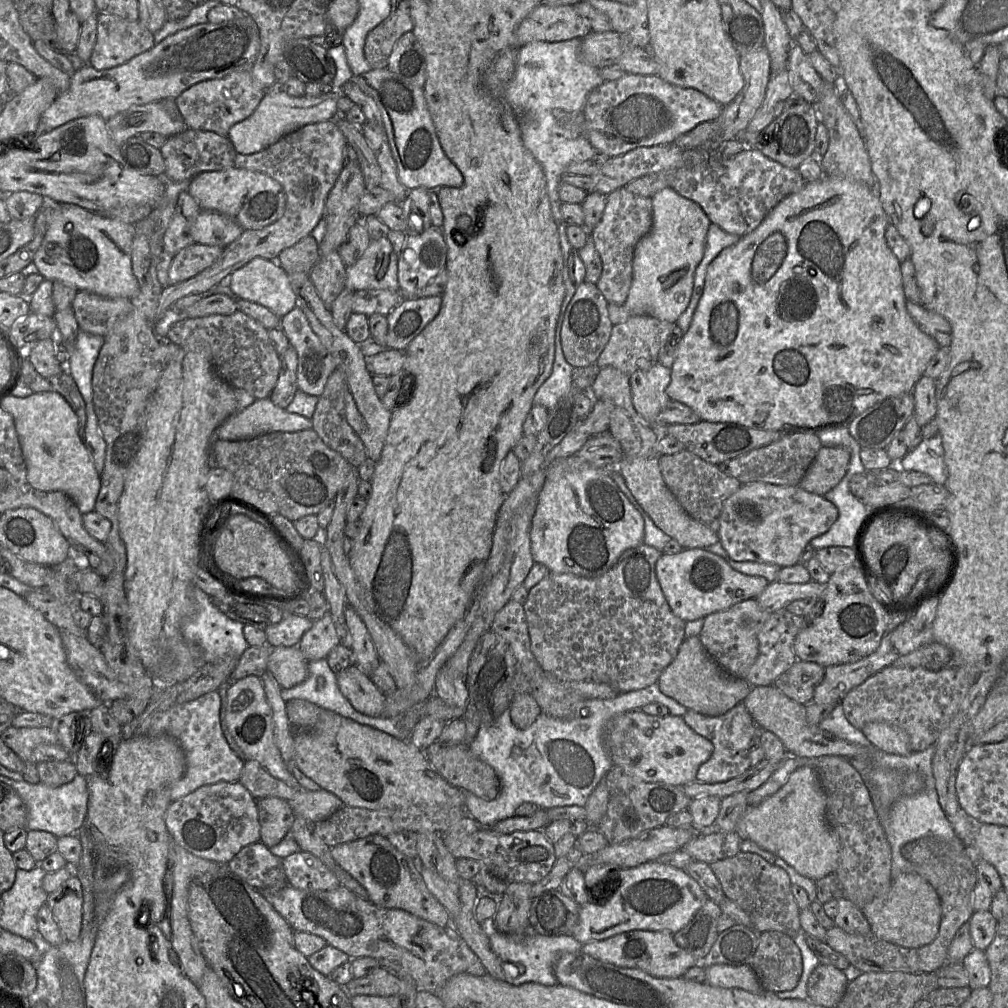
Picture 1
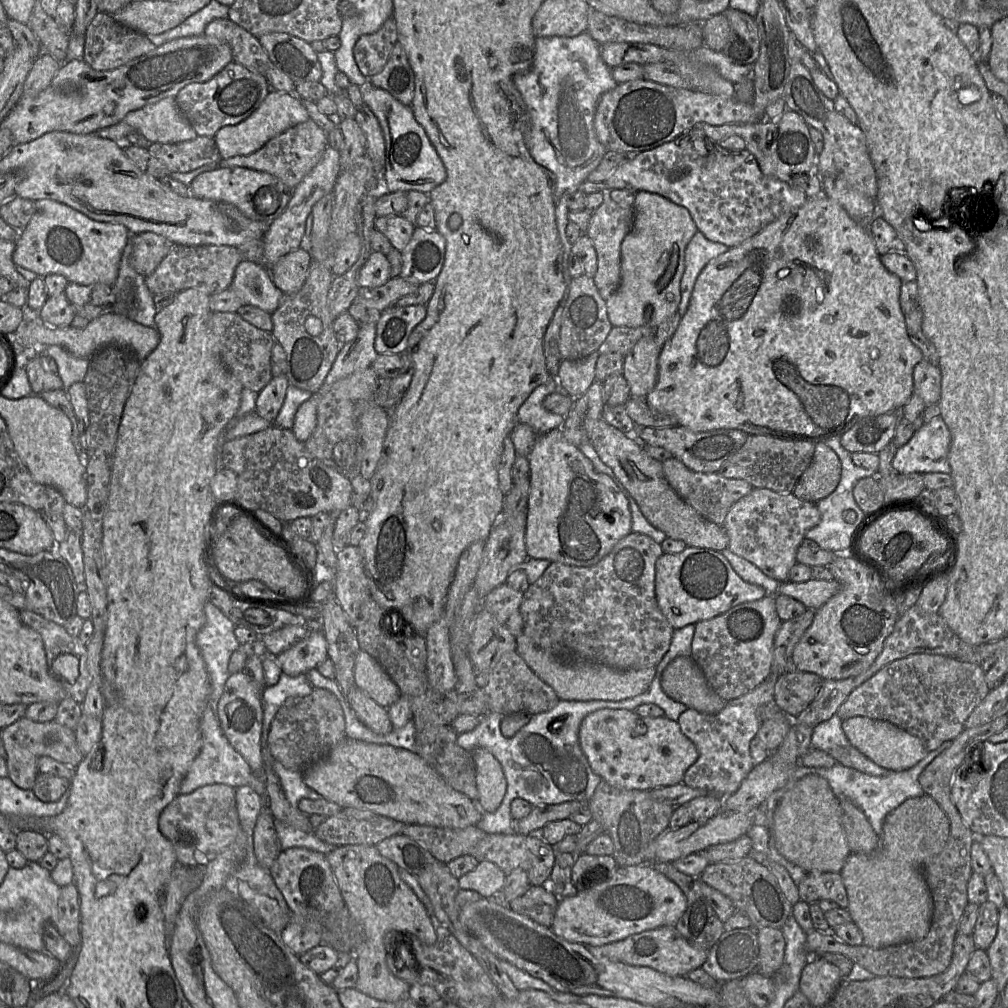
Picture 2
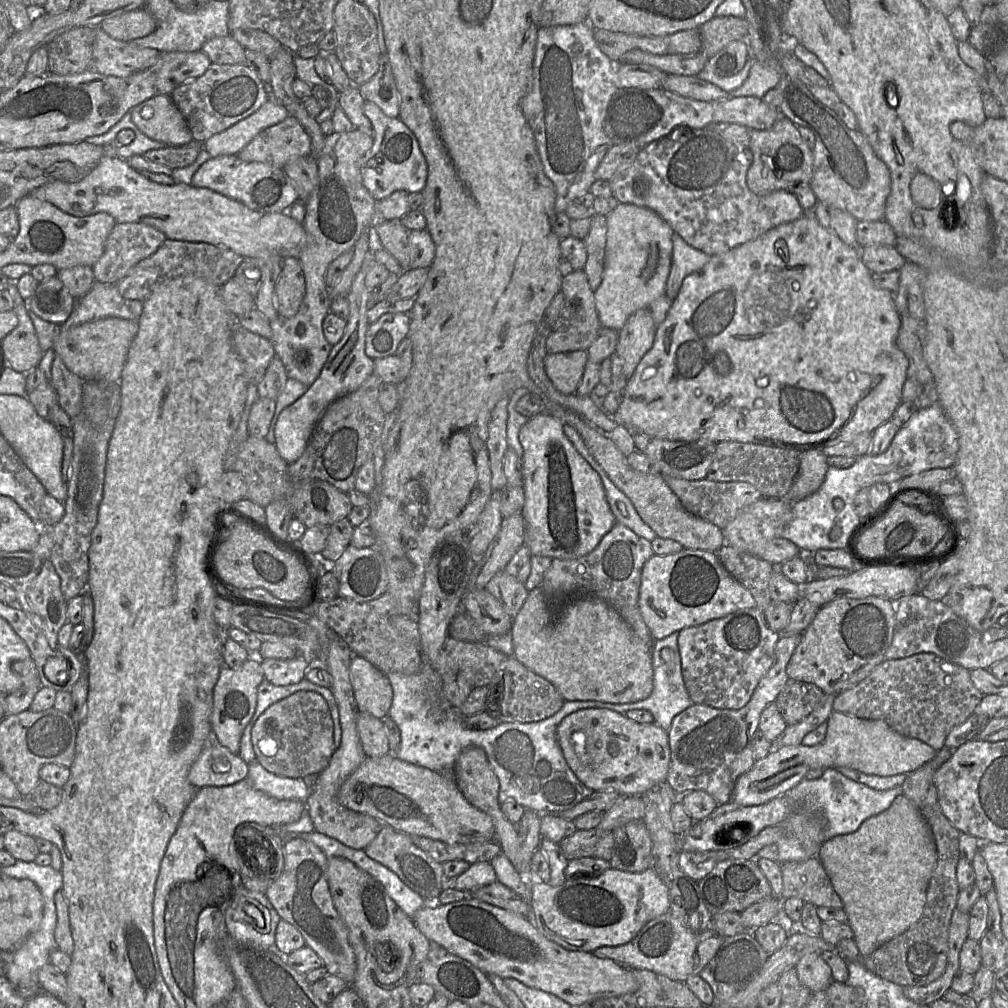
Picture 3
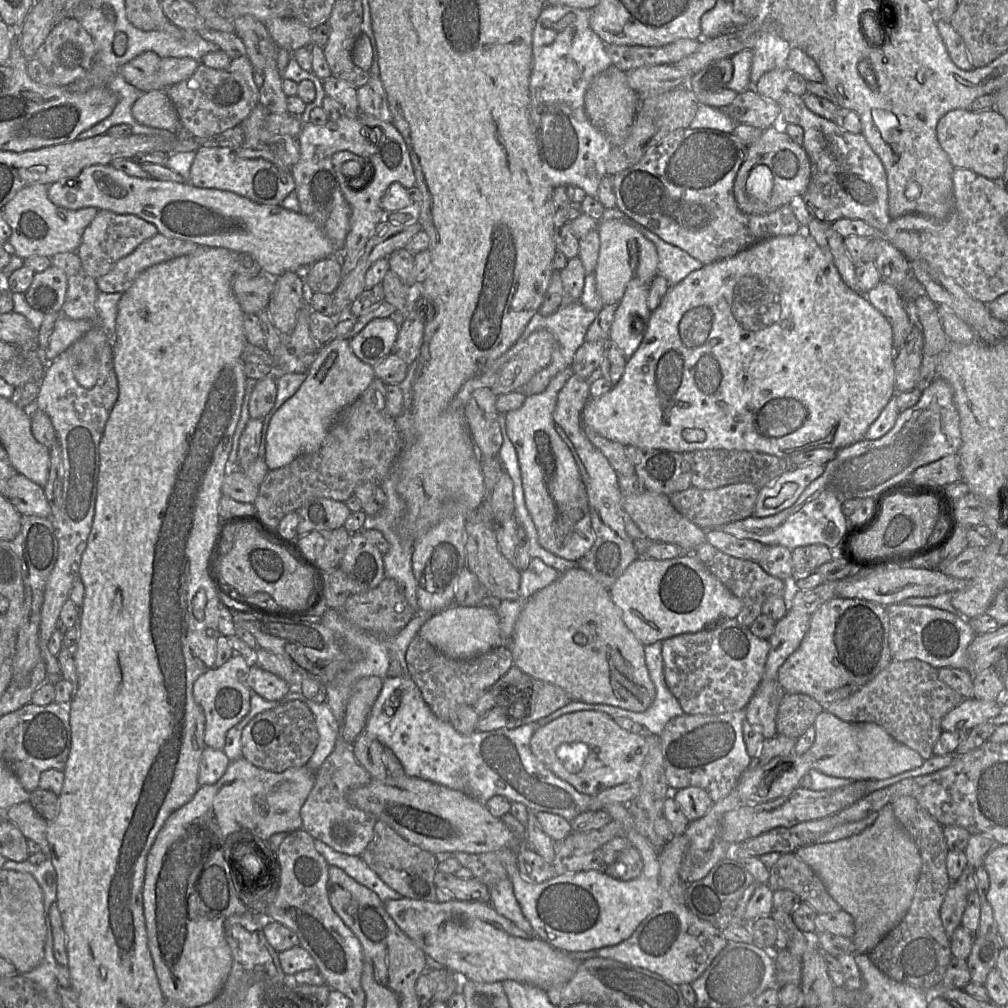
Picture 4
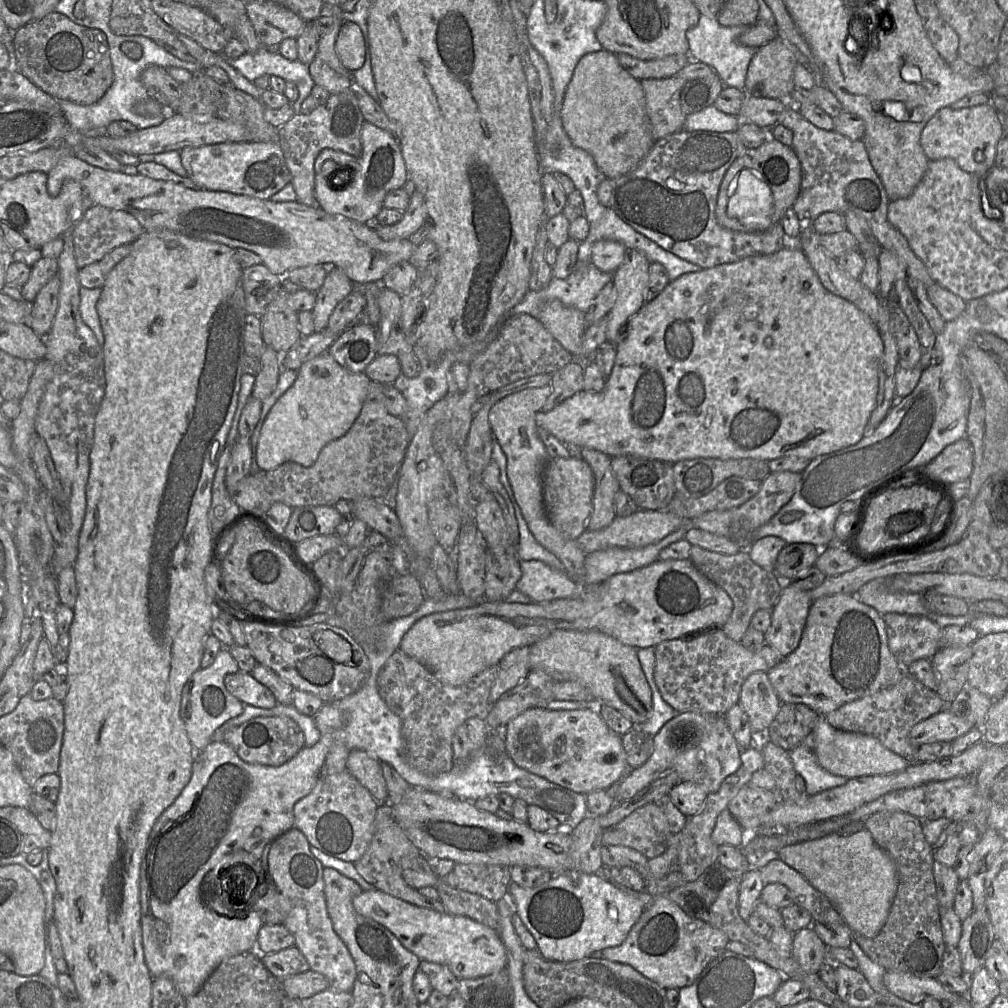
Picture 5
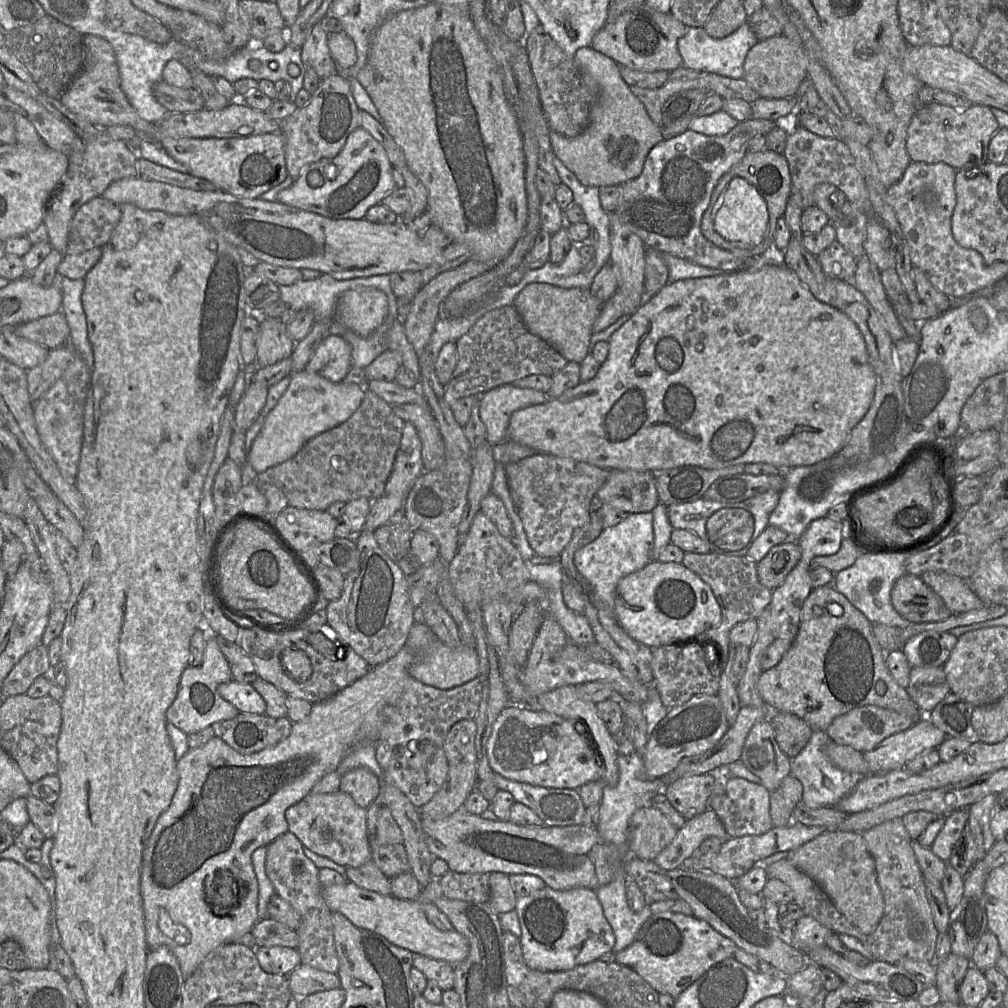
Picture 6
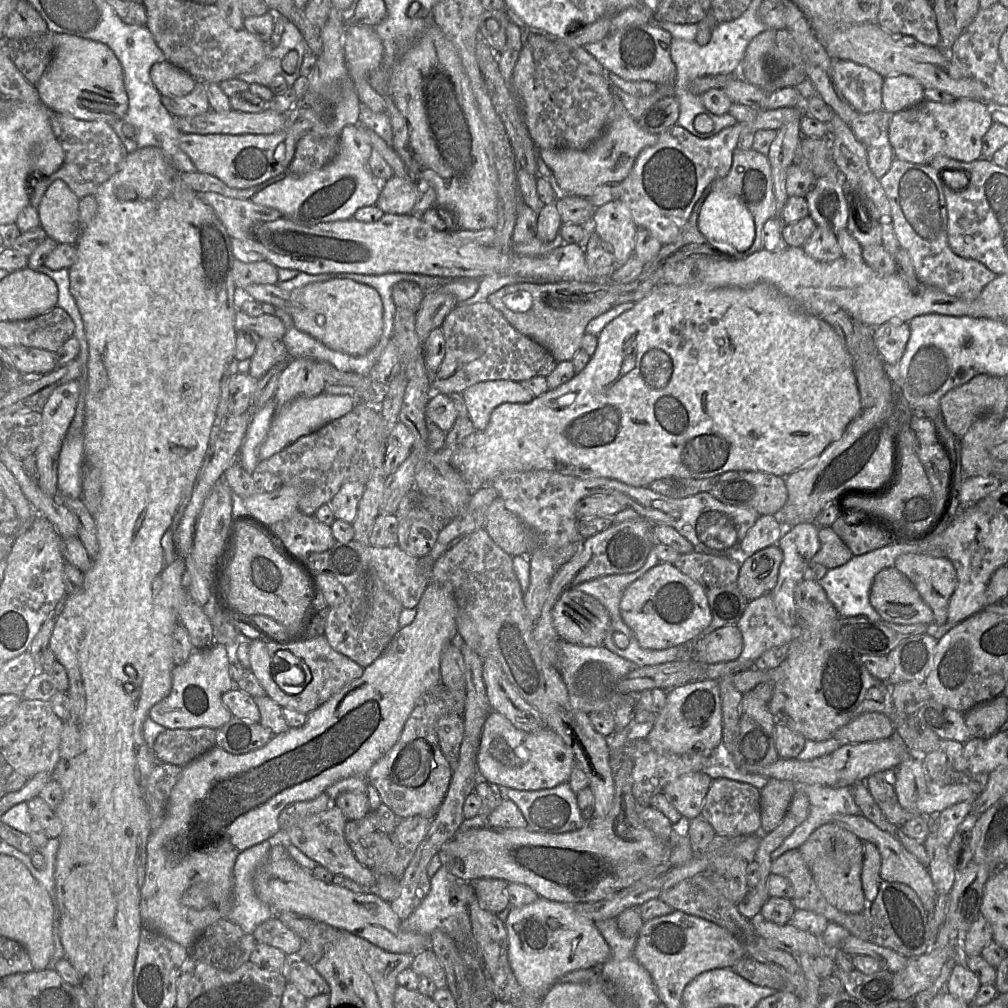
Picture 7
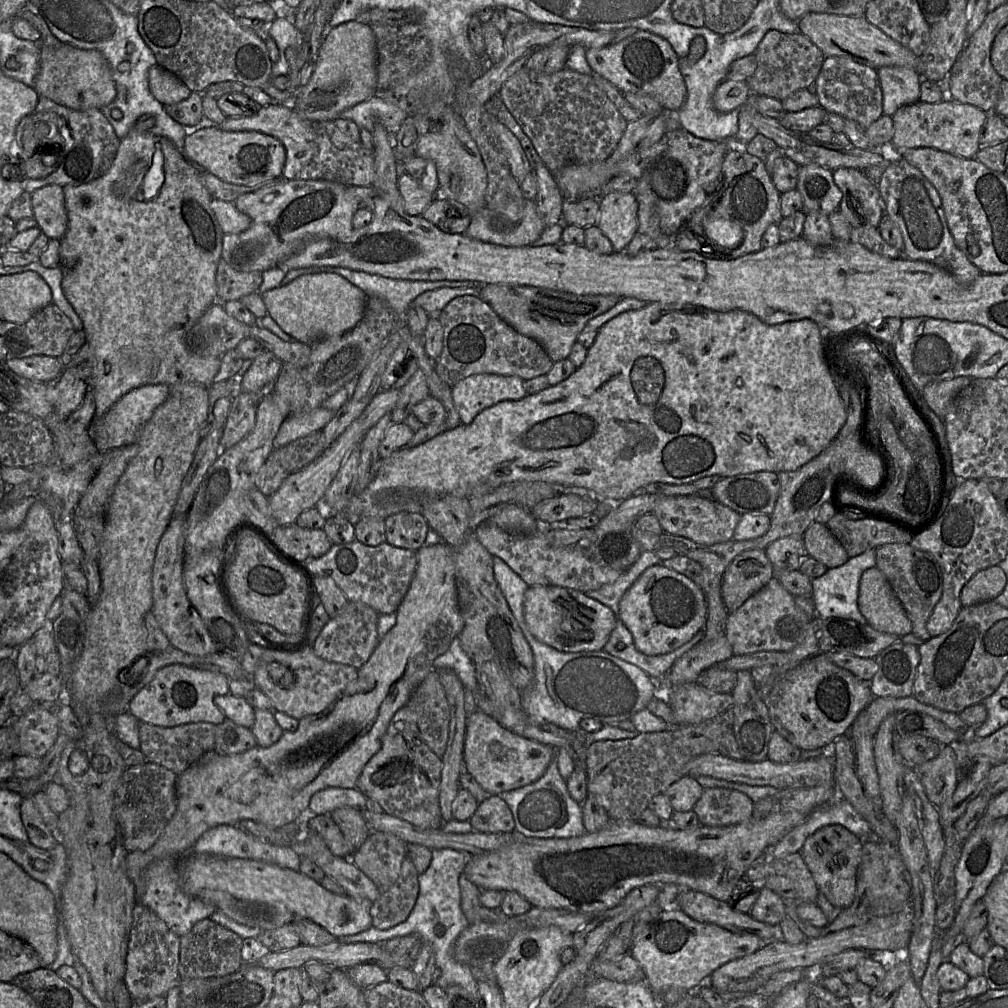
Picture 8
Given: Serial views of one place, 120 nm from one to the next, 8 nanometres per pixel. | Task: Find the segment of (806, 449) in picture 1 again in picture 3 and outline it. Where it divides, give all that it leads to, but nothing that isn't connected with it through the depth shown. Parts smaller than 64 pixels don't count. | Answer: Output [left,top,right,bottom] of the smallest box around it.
[705,442,801,498]

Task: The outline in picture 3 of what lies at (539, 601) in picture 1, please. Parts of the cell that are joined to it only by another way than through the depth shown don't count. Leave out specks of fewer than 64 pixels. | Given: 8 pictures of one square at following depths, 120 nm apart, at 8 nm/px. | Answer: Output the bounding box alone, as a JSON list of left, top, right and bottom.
[539,522,654,646]

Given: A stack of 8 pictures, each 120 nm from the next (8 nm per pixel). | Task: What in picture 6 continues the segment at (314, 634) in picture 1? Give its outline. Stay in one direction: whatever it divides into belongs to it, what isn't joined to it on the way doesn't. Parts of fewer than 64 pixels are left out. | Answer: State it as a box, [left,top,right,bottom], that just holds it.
[218,680,266,714]

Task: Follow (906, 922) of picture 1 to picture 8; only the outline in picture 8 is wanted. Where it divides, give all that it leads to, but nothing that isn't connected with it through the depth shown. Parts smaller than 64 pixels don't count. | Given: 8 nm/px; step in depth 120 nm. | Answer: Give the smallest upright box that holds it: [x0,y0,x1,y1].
[799,824,862,909]

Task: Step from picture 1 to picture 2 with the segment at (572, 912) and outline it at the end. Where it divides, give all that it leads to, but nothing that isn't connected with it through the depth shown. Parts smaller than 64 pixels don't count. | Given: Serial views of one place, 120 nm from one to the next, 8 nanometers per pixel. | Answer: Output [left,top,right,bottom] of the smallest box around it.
[507,886,559,928]

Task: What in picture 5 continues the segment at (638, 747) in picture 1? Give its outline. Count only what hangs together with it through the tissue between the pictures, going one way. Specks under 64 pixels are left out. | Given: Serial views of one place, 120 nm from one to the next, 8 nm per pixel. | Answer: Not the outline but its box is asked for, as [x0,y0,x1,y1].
[502,709,629,794]

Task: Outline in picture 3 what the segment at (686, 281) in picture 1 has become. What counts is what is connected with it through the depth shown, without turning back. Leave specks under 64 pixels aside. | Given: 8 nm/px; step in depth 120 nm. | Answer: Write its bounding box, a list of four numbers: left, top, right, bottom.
[594,203,674,331]

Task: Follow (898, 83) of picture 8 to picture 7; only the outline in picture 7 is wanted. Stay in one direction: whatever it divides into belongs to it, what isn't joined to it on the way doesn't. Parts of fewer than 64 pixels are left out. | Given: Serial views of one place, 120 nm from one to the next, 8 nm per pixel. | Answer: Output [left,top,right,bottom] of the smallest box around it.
[882,75,924,114]

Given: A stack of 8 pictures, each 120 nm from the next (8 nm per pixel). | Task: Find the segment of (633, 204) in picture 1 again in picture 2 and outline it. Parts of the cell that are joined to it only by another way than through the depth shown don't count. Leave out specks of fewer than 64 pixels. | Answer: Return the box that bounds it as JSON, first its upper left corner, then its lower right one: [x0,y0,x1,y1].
[586,195,634,301]

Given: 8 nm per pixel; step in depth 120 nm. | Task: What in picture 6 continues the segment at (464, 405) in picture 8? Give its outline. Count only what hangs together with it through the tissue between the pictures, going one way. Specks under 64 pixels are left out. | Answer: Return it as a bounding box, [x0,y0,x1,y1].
[477,384,548,446]

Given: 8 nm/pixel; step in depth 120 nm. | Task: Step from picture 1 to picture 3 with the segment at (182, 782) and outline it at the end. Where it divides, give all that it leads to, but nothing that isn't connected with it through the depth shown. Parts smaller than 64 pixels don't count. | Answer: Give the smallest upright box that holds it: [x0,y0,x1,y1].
[188,730,248,789]

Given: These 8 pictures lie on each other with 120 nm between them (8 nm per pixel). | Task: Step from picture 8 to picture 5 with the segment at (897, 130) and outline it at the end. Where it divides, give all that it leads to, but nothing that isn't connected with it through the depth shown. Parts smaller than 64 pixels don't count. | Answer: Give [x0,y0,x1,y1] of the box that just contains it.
[920,103,1005,176]

